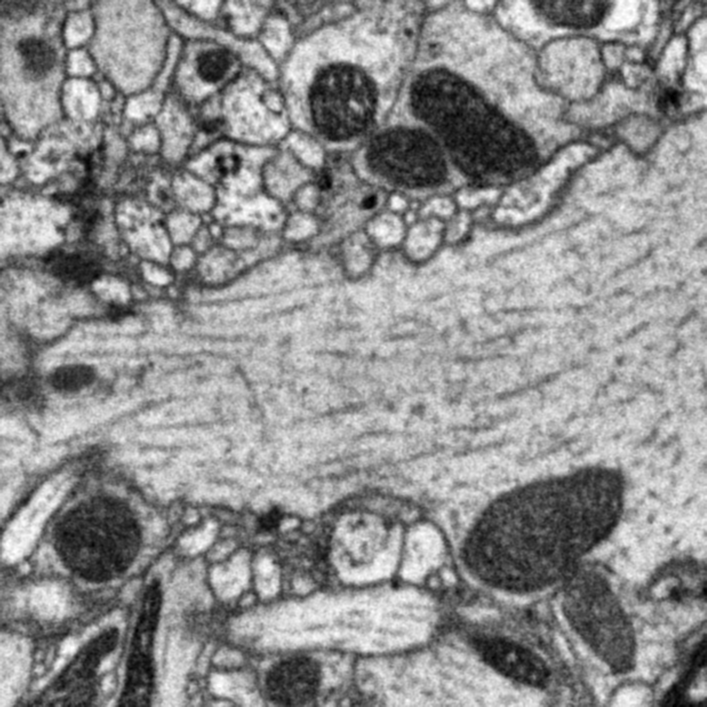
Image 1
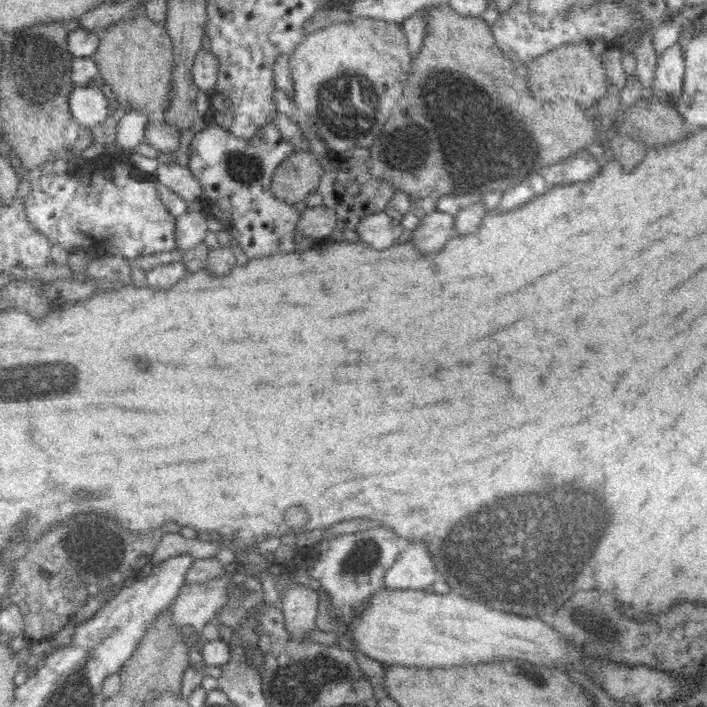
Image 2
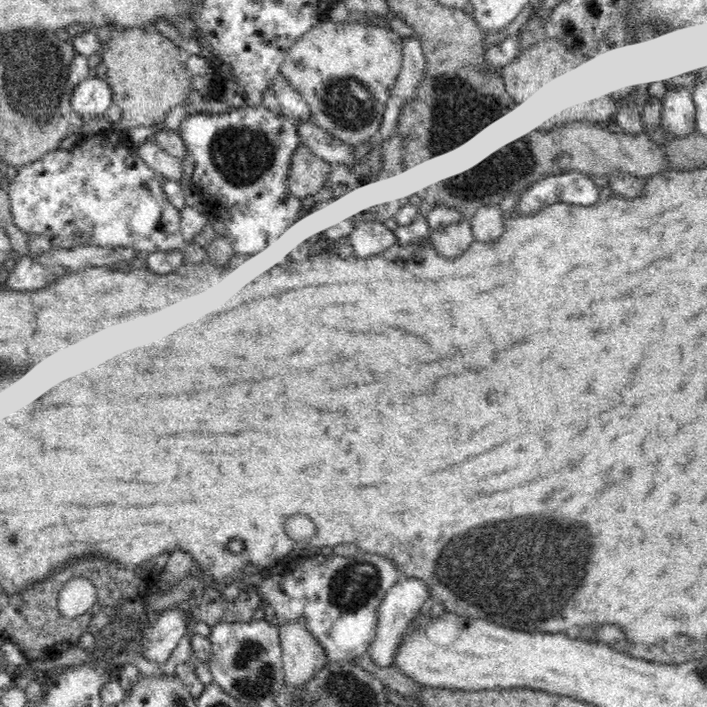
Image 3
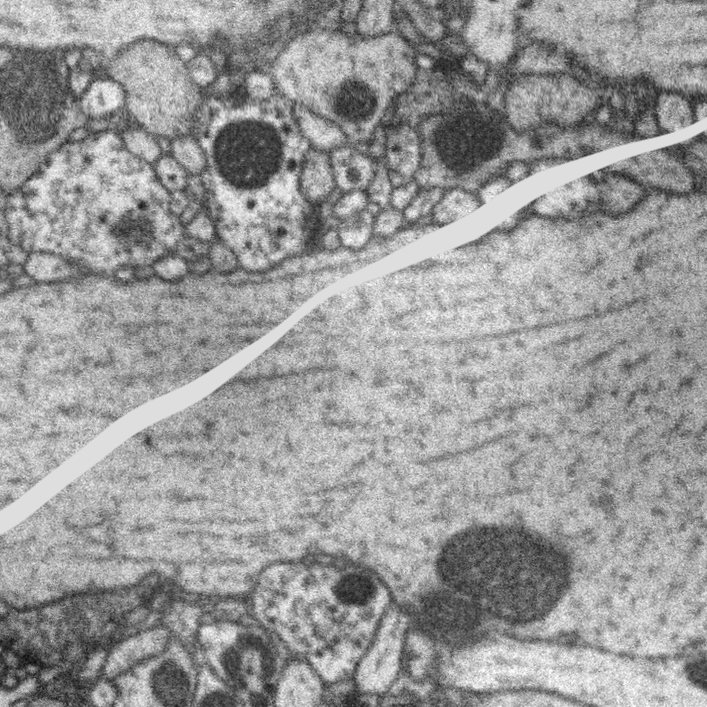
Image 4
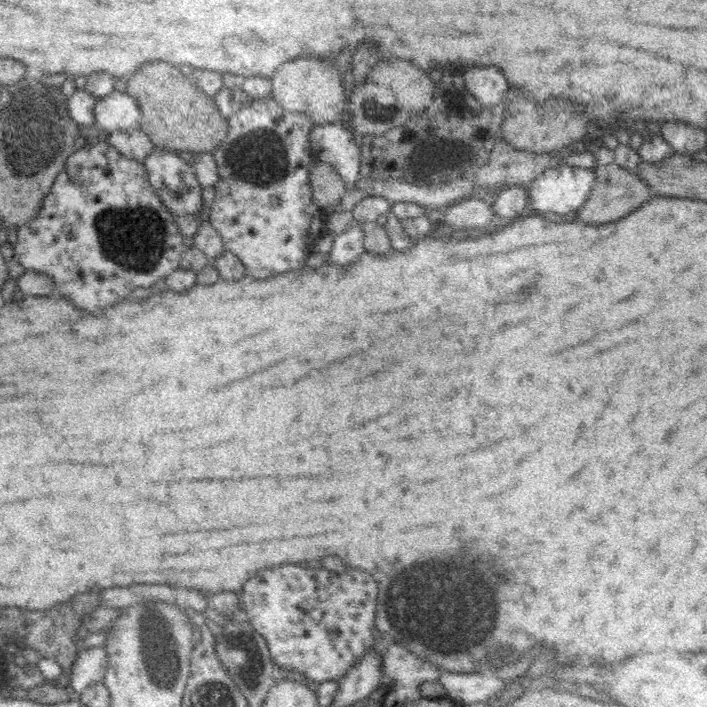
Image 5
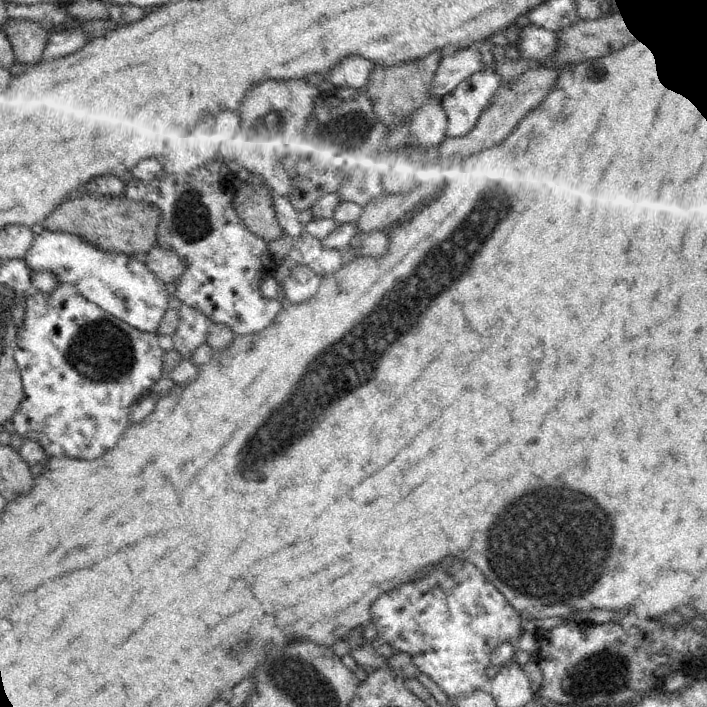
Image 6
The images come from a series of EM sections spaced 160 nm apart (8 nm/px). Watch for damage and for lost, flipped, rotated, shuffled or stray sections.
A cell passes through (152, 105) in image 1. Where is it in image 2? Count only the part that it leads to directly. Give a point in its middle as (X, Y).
(131, 130)

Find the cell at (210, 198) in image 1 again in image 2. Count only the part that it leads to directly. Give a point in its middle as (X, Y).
(180, 179)

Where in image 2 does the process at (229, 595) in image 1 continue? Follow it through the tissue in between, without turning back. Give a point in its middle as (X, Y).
(196, 605)

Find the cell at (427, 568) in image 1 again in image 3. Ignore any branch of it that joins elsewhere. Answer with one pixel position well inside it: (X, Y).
(397, 610)

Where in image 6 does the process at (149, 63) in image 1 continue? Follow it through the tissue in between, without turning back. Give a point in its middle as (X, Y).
(117, 224)

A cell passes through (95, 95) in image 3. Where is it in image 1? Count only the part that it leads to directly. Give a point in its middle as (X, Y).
(80, 98)

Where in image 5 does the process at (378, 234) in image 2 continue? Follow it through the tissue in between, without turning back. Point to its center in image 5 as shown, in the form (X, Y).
(347, 247)

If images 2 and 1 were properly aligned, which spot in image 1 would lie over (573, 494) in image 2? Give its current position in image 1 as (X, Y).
(573, 494)

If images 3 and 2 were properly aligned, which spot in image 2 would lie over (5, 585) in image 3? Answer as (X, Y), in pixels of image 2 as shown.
(1, 576)

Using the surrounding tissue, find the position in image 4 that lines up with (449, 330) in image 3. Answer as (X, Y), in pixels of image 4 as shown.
(446, 322)

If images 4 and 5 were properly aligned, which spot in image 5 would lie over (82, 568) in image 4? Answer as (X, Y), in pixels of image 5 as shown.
(77, 559)

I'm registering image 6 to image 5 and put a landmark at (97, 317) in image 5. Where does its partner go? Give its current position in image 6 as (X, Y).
(115, 440)

